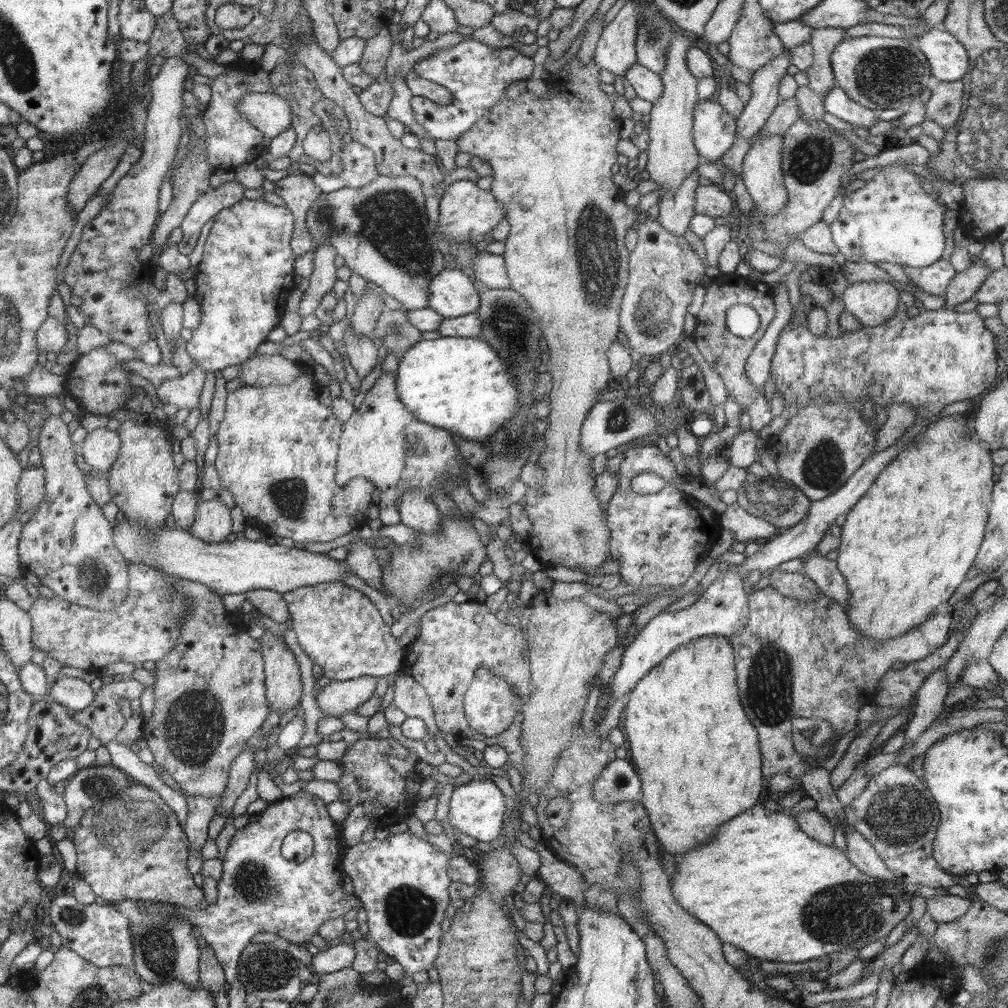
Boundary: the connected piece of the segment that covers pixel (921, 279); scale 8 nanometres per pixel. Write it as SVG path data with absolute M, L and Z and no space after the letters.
M940 259L935 264L916 268L900 264L908 278L921 290L932 296L944 296L948 283L956 276L957 271L949 259Z

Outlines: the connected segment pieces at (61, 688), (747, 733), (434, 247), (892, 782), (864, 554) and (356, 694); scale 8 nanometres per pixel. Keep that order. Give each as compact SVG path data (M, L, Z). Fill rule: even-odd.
M59 674L52 683L50 696L58 704L65 706L70 712L73 712L86 708L94 700L95 690L83 679L68 677L68 674Z
M708 635L678 645L629 692L624 718L630 761L641 782L641 803L651 814L656 838L670 855L686 856L690 850L712 842L724 822L758 804L758 796L764 790L759 732L740 702L734 649L728 637Z
M379 174L376 180L373 180L370 184L366 184L366 186L362 186L362 188L341 188L340 190L336 190L336 192L321 192L311 208L308 209L306 223L307 229L311 231L312 238L316 245L327 240L327 242L334 247L336 254L338 254L338 256L343 256L345 260L344 264L350 268L351 272L359 274L368 282L377 284L382 288L384 293L398 300L406 311L428 308L428 302L431 296L430 282L434 280L436 275L446 269L446 265L444 265L443 246L440 245L440 240L435 232L435 224L431 223L427 215L426 196L423 194L421 182L415 176L410 176L408 174L403 174L402 176L384 176Z
M907 765L889 766L872 777L862 795L844 806L844 814L848 824L868 839L888 870L900 878L912 896L918 896L916 884L932 888L964 884L969 890L976 886L944 871L936 863L934 843L939 830L940 808L932 792Z
M955 413L949 416L943 416L936 422L927 426L924 434L918 438L916 444L908 446L906 450L896 455L893 461L890 461L881 473L874 479L869 489L846 515L846 522L841 527L841 543L838 547L838 558L836 559L837 567L840 569L846 586L849 589L850 598L847 604L844 604L844 610L851 619L855 629L861 632L861 635L877 641L885 641L889 638L907 633L908 630L918 626L921 622L928 620L938 610L940 605L948 602L948 599L954 594L954 591L964 582L968 570L972 568L981 542L984 540L986 532L985 526L989 517L991 507L992 491L996 482L994 462L990 457L991 451L982 442L972 442L970 435L972 425L970 416Z
M368 675L354 680L331 680L322 691L315 692L322 718L338 717L343 712L356 712L359 706L370 701L376 695L374 691L378 680L378 677Z

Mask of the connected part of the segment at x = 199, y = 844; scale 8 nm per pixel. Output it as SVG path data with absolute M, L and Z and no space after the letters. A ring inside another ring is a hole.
M178 789L178 792L184 794L186 802L188 802L188 817L186 817L186 823L184 823L184 831L188 834L188 841L190 841L192 849L201 850L208 840L208 826L218 810L218 804L222 802L224 794L218 795L218 797L188 797L182 789Z

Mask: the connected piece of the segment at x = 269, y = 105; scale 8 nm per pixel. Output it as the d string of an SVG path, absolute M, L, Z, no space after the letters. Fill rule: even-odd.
M249 92L236 103L236 110L263 131L264 136L271 138L291 128L292 107L293 104L274 93Z

